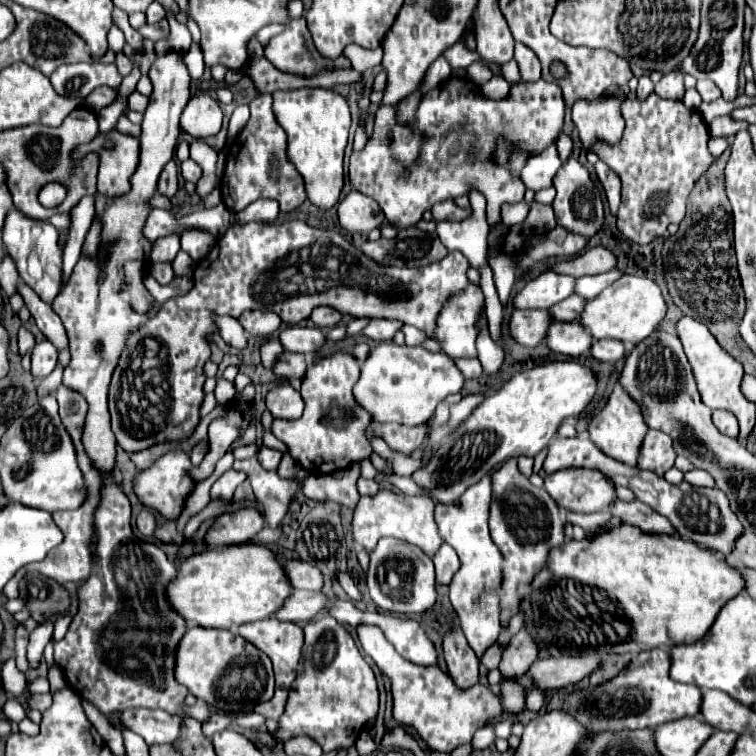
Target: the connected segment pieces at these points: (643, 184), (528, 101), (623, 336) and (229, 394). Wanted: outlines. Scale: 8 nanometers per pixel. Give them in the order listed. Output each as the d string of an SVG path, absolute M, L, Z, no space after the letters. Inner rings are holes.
M651 93L647 99L621 99L621 113L625 121L625 131L619 143L615 145L591 145L589 151L597 153L601 161L605 161L623 181L623 193L621 193L621 207L617 213L617 229L633 243L647 245L653 239L665 235L667 225L681 223L687 213L687 199L693 191L697 179L709 169L709 165L715 161L715 157L707 149L709 141L709 129L703 117L697 109L689 109L683 105L683 101L671 101L661 99L655 93Z
M449 77L439 87L421 95L415 119L407 125L409 129L415 129L423 135L423 149L421 149L415 165L411 165L411 169L405 169L393 157L389 135L397 129L397 107L381 105L375 113L373 135L369 137L365 149L355 151L351 155L351 165L349 165L351 185L359 193L373 197L379 203L379 207L383 209L387 221L395 227L413 227L421 219L423 211L431 209L437 201L465 195L475 189L475 191L483 193L487 199L487 221L489 221L489 225L493 225L493 223L501 221L499 211L501 211L503 203L523 201L525 185L519 179L519 169L523 169L523 161L527 161L527 157L541 153L543 149L547 149L547 145L557 141L557 137L563 131L563 117L565 117L565 101L563 101L561 89L555 83L549 83L543 79L539 79L535 83L521 81L519 85L511 87L511 93L505 99L489 99L483 95L481 87L475 85L473 81L467 81L463 77ZM499 139L505 139L513 147L509 151L507 163L501 165L501 171L499 171L499 165L495 163Z
M625 275L607 287L599 297L587 301L585 311L581 313L581 323L595 339L619 339L627 345L637 345L661 325L665 315L667 303L657 281L649 277Z
M219 377L219 379L217 379L217 387L215 387L215 397L217 397L217 401L219 401L221 405L227 405L235 395L237 395L235 383Z

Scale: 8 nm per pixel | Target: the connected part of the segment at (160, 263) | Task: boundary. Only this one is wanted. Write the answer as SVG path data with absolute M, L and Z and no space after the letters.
M171 233L167 237L153 241L149 273L157 279L159 285L167 285L175 277L171 263L177 253L179 253L179 235L177 233Z

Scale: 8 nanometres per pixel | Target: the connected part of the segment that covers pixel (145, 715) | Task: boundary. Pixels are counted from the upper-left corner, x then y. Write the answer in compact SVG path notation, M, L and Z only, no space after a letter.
M127 709L127 711L123 711L123 725L127 729L135 731L137 735L141 735L147 745L177 741L179 733L181 733L181 721L183 719L179 715L163 713L163 709Z

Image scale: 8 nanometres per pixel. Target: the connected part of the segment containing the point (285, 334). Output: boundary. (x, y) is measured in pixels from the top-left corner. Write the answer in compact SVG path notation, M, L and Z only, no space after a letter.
M293 325L287 327L279 333L279 341L285 347L285 351L293 351L293 353L315 353L319 351L325 341L327 335L317 329L317 327L305 327L305 325Z

